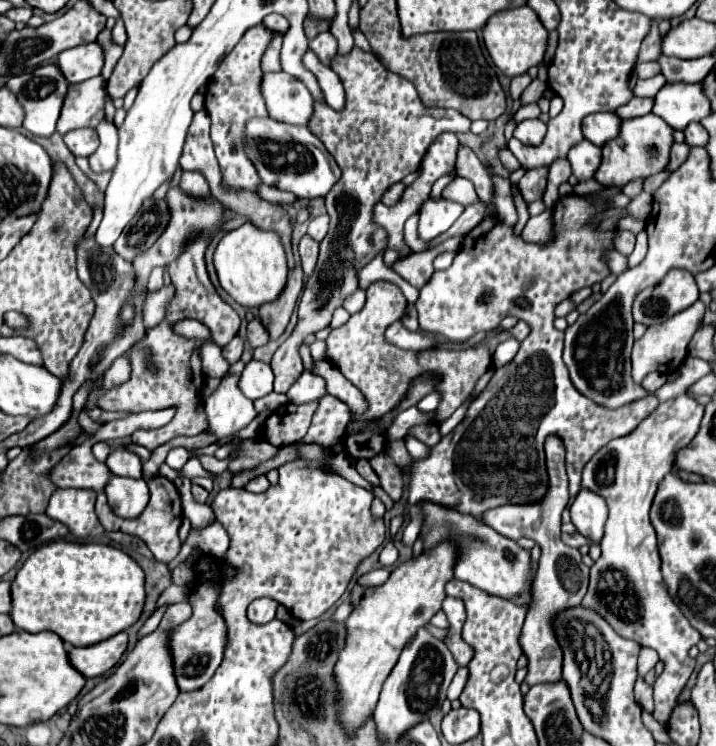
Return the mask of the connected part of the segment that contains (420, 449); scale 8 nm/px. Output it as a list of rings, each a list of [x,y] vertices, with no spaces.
[[[412,435],[404,437],[405,446],[413,459],[423,459],[428,456],[429,447]]]

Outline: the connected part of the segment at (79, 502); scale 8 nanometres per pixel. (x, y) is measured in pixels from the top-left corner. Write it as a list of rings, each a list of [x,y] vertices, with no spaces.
[[[56,489],[48,501],[46,515],[64,523],[74,537],[100,537],[104,527],[94,513],[96,493],[90,489]]]

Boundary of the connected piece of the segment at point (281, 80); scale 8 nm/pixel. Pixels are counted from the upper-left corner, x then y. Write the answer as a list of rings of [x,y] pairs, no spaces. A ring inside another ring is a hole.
[[[264,73],[262,93],[272,119],[290,125],[308,125],[314,99],[306,85],[288,73]]]

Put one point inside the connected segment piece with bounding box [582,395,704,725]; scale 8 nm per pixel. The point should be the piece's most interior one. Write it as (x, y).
(626, 588)

